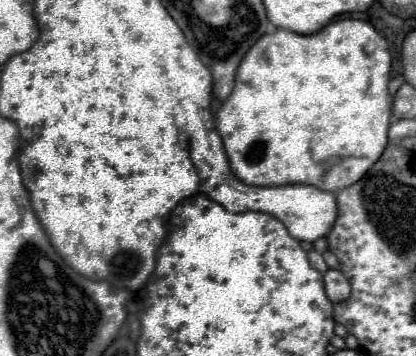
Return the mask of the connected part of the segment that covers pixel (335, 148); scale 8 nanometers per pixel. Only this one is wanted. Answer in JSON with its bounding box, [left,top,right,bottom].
[215,19,393,188]

